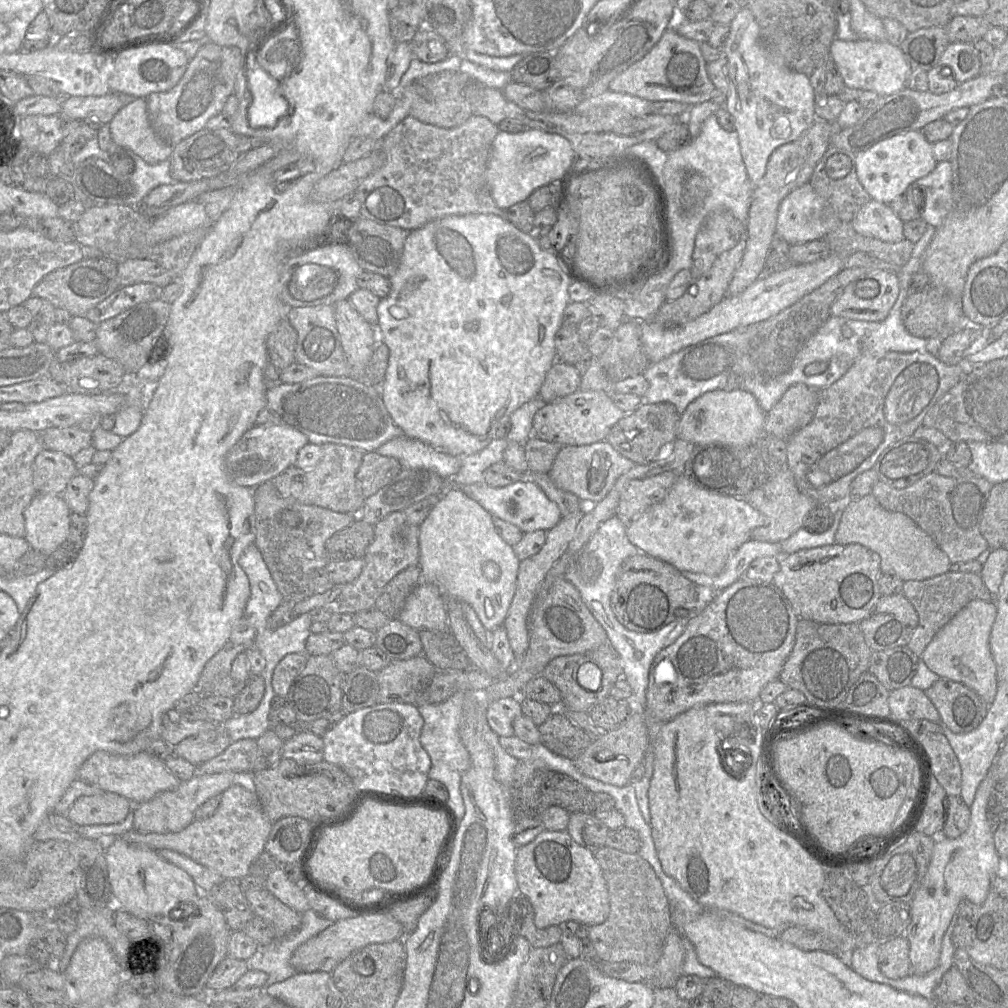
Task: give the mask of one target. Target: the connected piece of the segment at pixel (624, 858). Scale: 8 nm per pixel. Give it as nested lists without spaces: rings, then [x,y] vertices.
[[[608,846],[594,852],[607,884],[610,913],[601,924],[589,927],[588,937],[596,949],[597,960],[655,965],[660,959],[668,932],[673,928],[671,905],[664,887],[652,866],[638,853],[626,853]]]

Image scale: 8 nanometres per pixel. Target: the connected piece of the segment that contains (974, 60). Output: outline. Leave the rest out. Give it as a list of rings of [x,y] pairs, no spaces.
[[[951,42],[942,54],[938,66],[948,67],[959,84],[983,72],[983,65],[973,43]]]

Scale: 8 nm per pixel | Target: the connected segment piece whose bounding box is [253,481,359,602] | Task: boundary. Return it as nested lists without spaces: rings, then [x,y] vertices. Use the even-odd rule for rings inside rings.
[[[266,481],[253,488],[254,493],[254,526],[255,544],[276,583],[283,599],[290,602],[300,602],[314,594],[312,581],[310,579],[312,571],[324,568],[330,561],[326,551],[327,540],[337,531],[350,526],[359,514],[349,514],[332,511],[316,505],[306,505],[294,499],[283,497],[272,481]]]

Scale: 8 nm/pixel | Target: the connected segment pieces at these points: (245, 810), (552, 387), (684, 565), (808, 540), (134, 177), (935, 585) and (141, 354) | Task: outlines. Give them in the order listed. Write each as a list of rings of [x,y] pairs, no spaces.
[[[231,785],[220,795],[220,804],[216,812],[204,820],[194,819],[185,829],[176,833],[143,833],[132,830],[122,836],[104,835],[98,839],[92,839],[98,842],[104,850],[116,839],[120,838],[128,844],[140,848],[151,850],[169,849],[183,854],[195,862],[202,864],[229,880],[241,880],[249,875],[249,867],[253,860],[265,851],[265,844],[272,828],[272,822],[265,814],[258,796],[239,785]]]
[[[557,360],[547,372],[538,396],[545,404],[553,402],[577,392],[580,380],[573,365]]]
[[[680,473],[662,502],[627,524],[626,535],[640,553],[669,563],[680,572],[716,576],[723,570],[728,557],[750,540],[752,531],[762,523],[762,514],[743,497],[706,491]]]
[[[844,508],[834,513],[830,529],[824,533],[811,533],[804,527],[795,531],[790,537],[780,542],[782,555],[788,555],[804,548],[814,548],[835,543],[835,533],[839,527]]]
[[[127,150],[127,154],[133,159],[135,169],[130,175],[134,187],[134,193],[128,198],[128,205],[139,204],[154,188],[173,182],[170,175],[169,159],[155,165],[146,163],[134,152]]]
[[[948,571],[945,574],[922,581],[904,581],[902,594],[911,602],[918,614],[919,622],[911,635],[907,647],[920,658],[938,631],[969,602],[973,600],[995,602],[980,573]]]
[[[157,299],[129,308],[117,316],[103,321],[97,327],[95,343],[98,354],[118,361],[128,375],[135,375],[150,361],[149,351],[155,340],[162,336],[170,312],[170,304]]]

